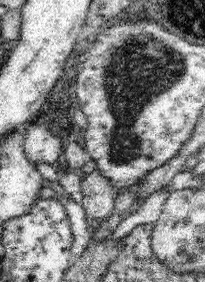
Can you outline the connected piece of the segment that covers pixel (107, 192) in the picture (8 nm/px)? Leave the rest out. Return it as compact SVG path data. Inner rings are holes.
M97 170L91 174L83 174L82 192L83 199L80 203L85 209L87 220L105 220L113 213L114 201L119 189L106 177L102 177Z

